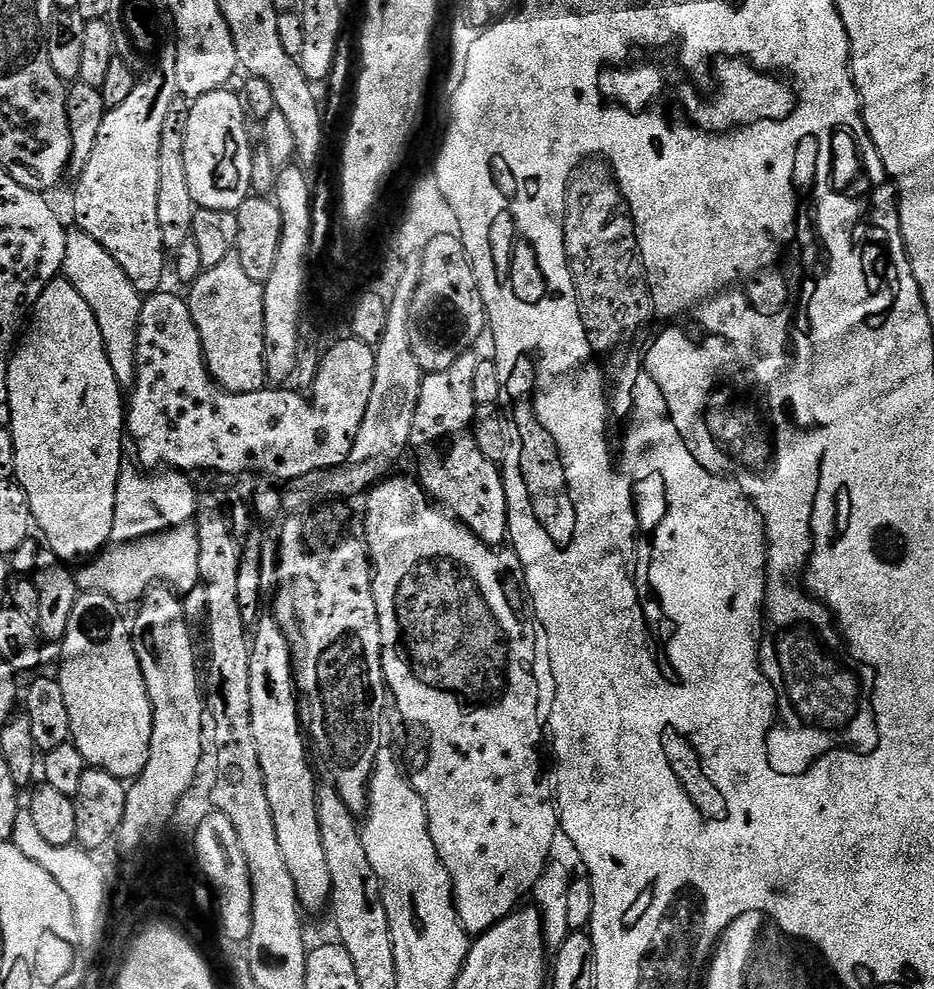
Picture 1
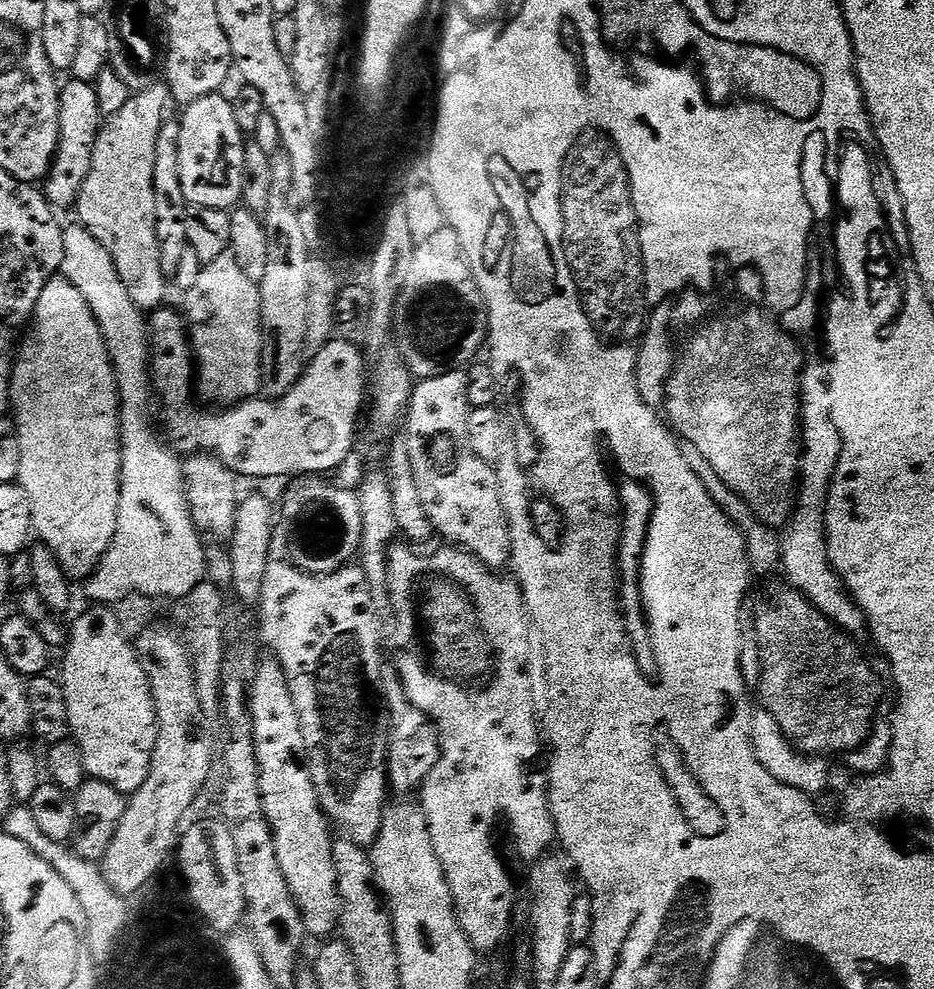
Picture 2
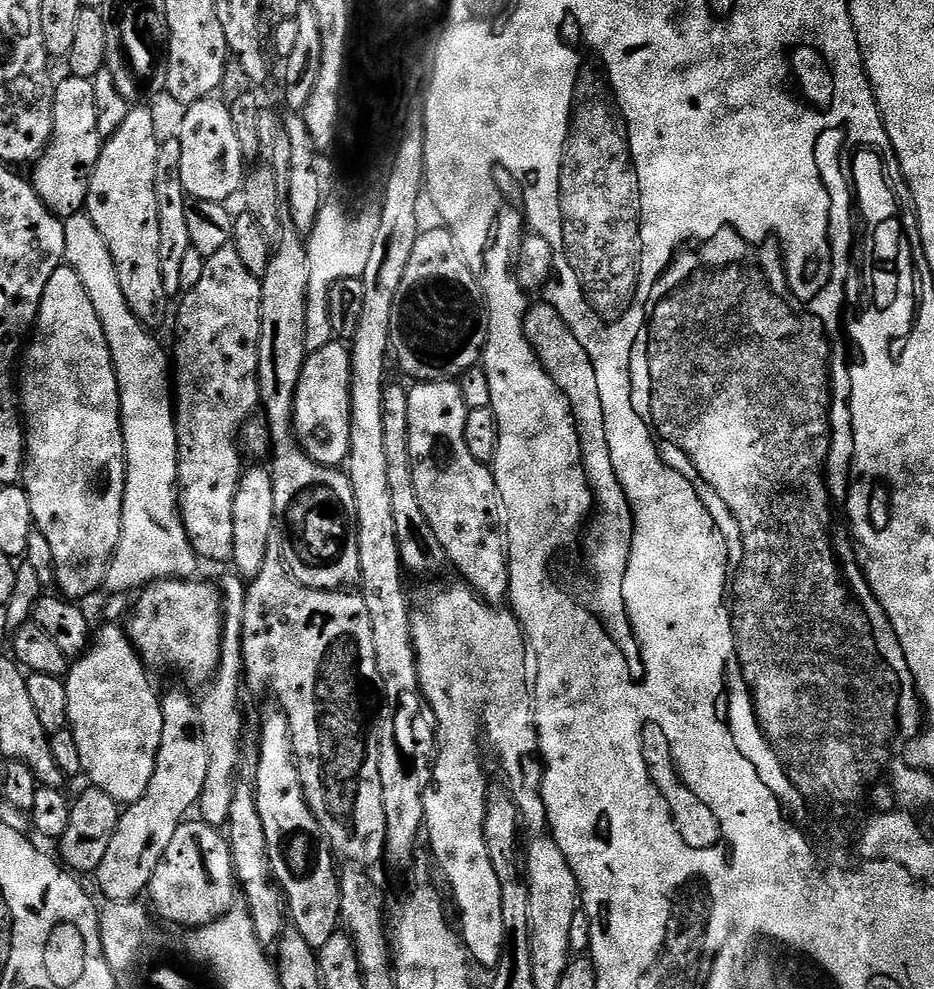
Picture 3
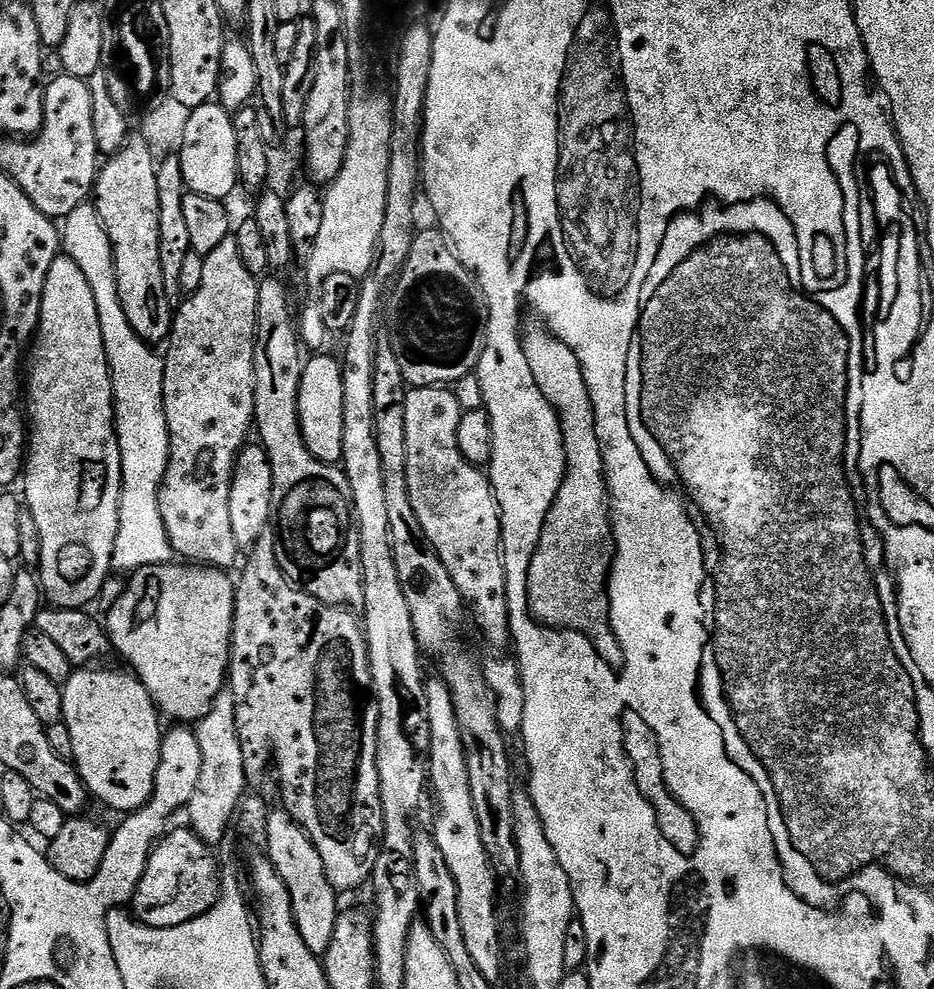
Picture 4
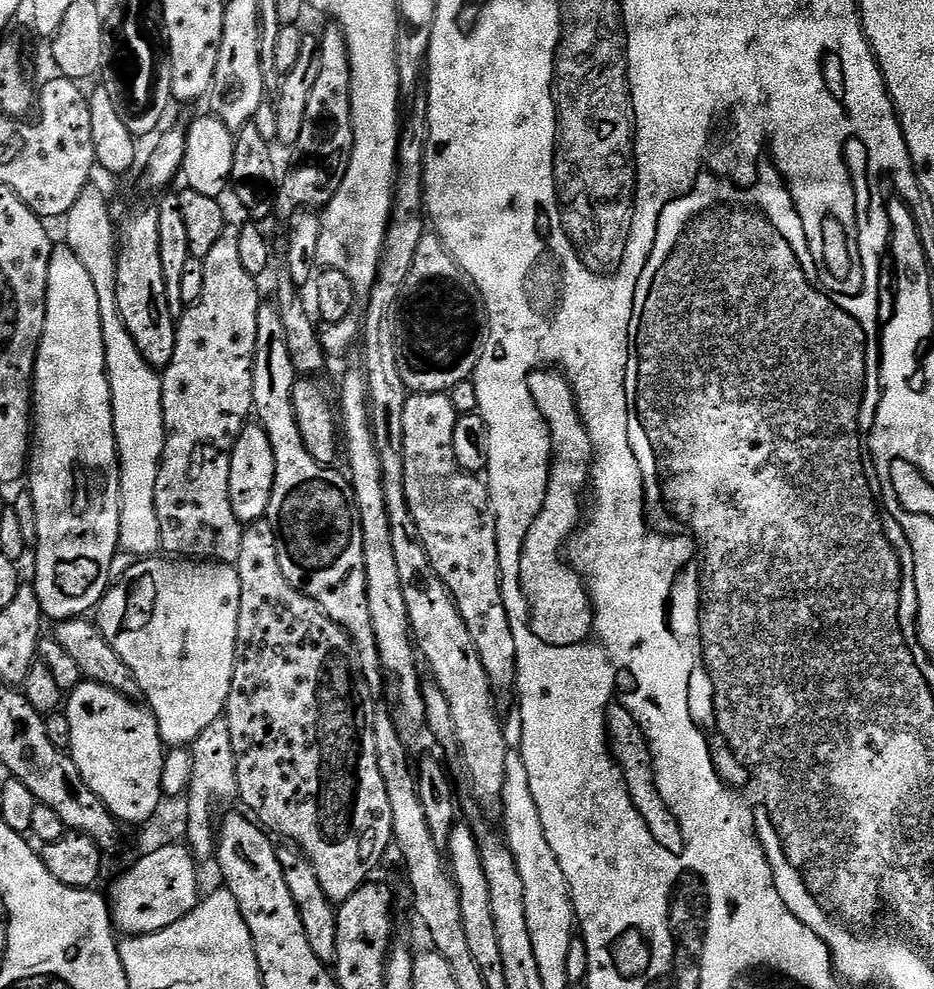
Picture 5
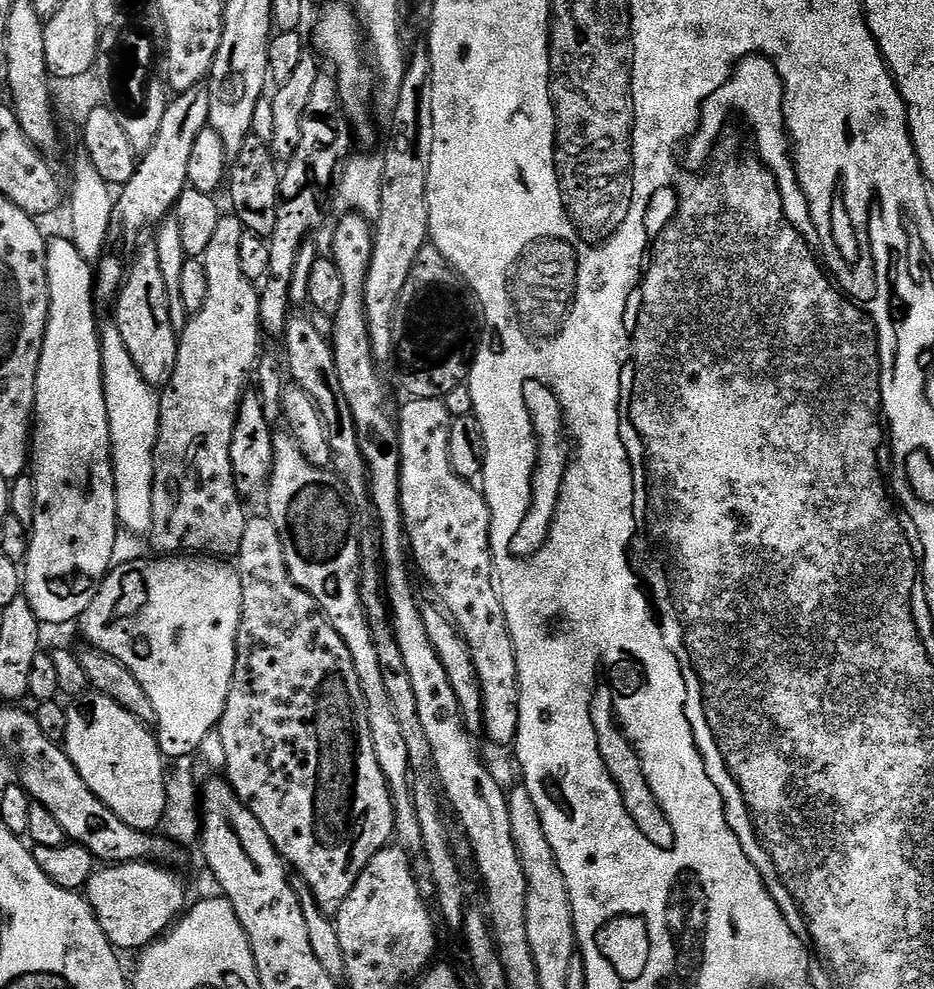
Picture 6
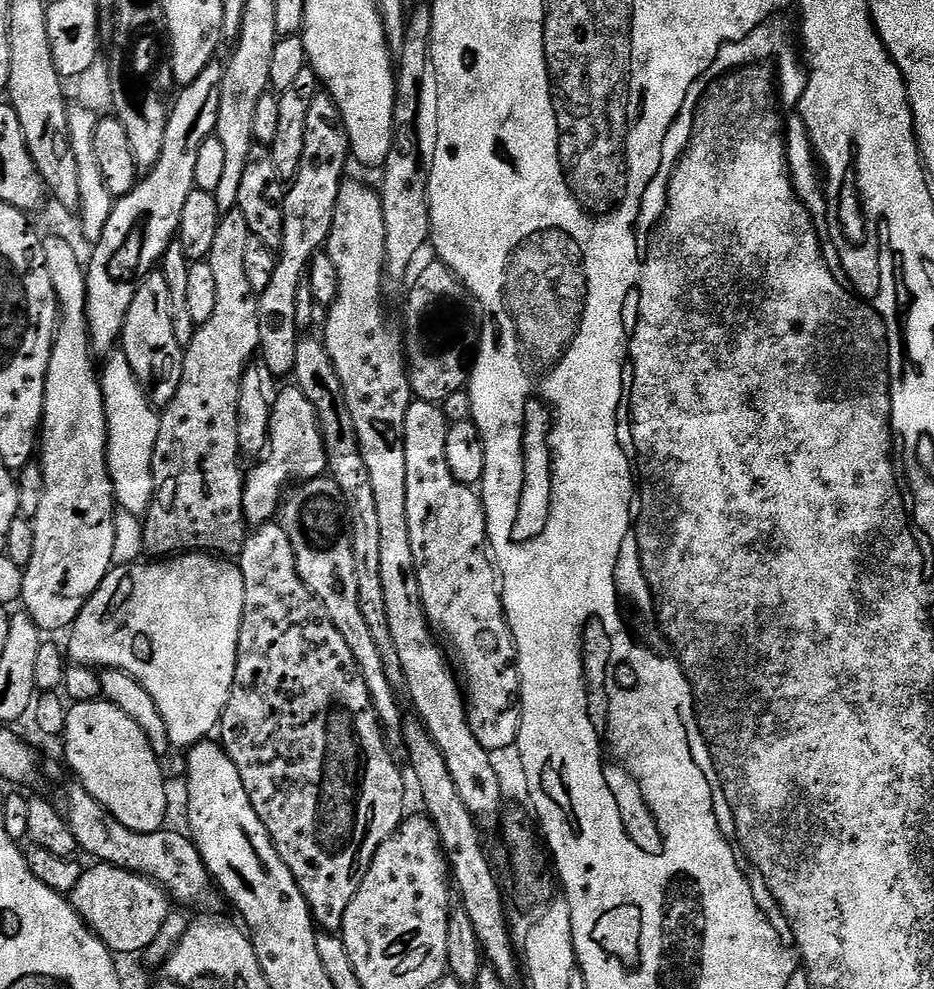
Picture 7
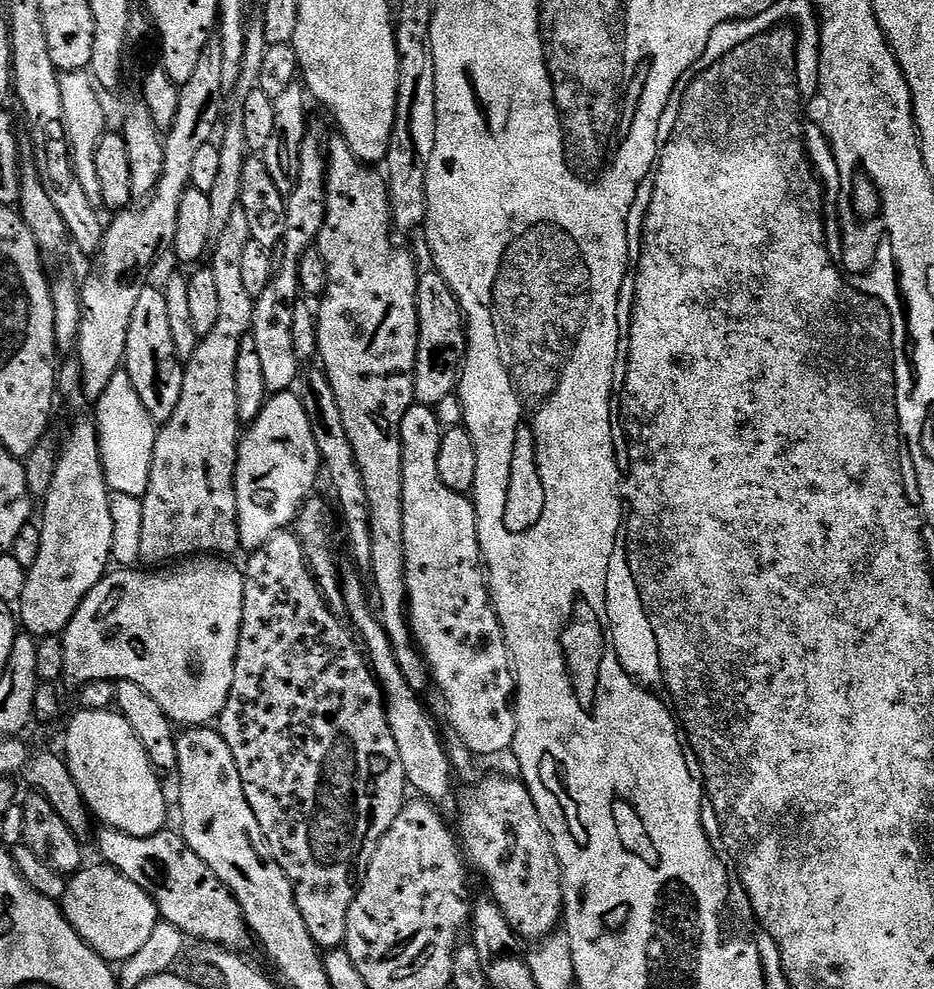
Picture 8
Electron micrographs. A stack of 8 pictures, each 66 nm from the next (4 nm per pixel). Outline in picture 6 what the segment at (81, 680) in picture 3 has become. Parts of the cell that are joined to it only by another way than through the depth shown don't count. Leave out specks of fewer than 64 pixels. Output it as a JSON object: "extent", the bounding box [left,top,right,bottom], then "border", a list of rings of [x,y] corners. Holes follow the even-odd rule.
{"extent":[62,690,167,833],"border":[[[95,690],[73,699],[67,709],[66,738],[62,747],[68,753],[70,762],[74,762],[82,782],[86,782],[86,786],[90,786],[96,797],[110,810],[114,810],[114,814],[118,814],[118,818],[126,822],[126,826],[155,833],[160,828],[167,804],[166,762],[164,766],[164,756],[160,753],[162,744],[157,733],[145,721],[134,718],[130,710],[122,710],[122,706],[114,702],[114,698],[106,698]]]}

